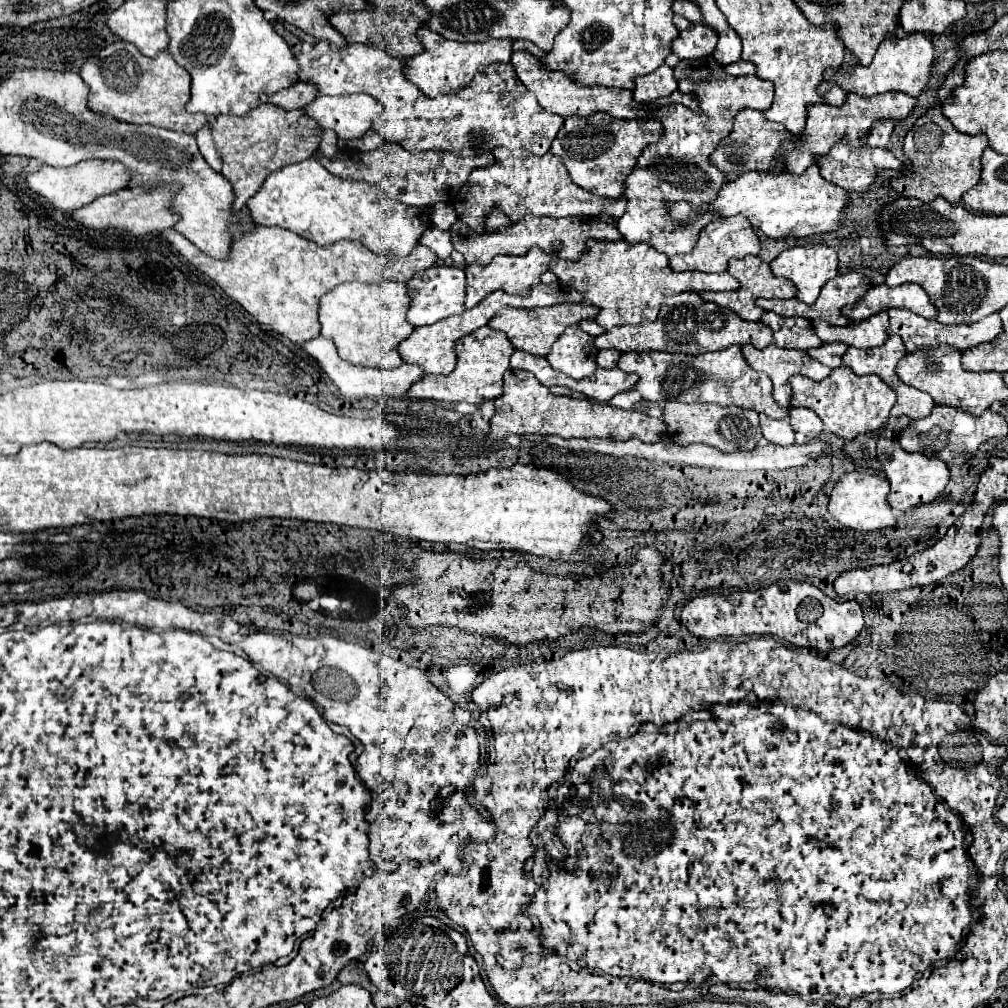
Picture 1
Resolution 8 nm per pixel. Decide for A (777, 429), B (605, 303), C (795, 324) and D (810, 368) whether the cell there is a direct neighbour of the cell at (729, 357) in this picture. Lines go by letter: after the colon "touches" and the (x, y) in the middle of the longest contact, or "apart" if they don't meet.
A: touches (772, 417)
B: apart
C: apart
D: touches (766, 374)

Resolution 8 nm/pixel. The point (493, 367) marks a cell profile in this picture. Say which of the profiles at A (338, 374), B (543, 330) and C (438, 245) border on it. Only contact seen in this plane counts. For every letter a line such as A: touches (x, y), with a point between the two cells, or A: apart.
A: touches (415, 382)
B: touches (505, 333)
C: apart

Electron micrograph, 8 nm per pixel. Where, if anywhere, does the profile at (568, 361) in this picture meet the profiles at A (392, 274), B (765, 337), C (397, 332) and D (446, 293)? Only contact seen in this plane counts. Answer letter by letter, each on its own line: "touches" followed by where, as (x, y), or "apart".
A: apart
B: touches (595, 345)
C: apart
D: apart

